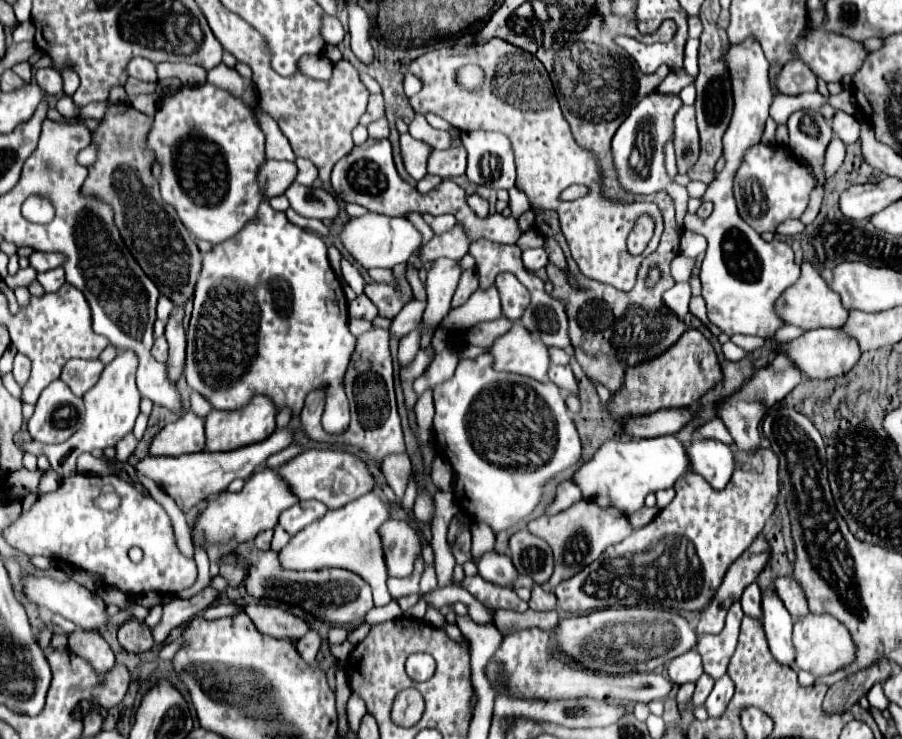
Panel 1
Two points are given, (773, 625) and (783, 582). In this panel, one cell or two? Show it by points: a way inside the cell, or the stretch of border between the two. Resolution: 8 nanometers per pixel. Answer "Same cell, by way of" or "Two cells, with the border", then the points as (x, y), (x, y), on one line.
Two cells, with the border (770, 589), (773, 589), (778, 594), (794, 622)

